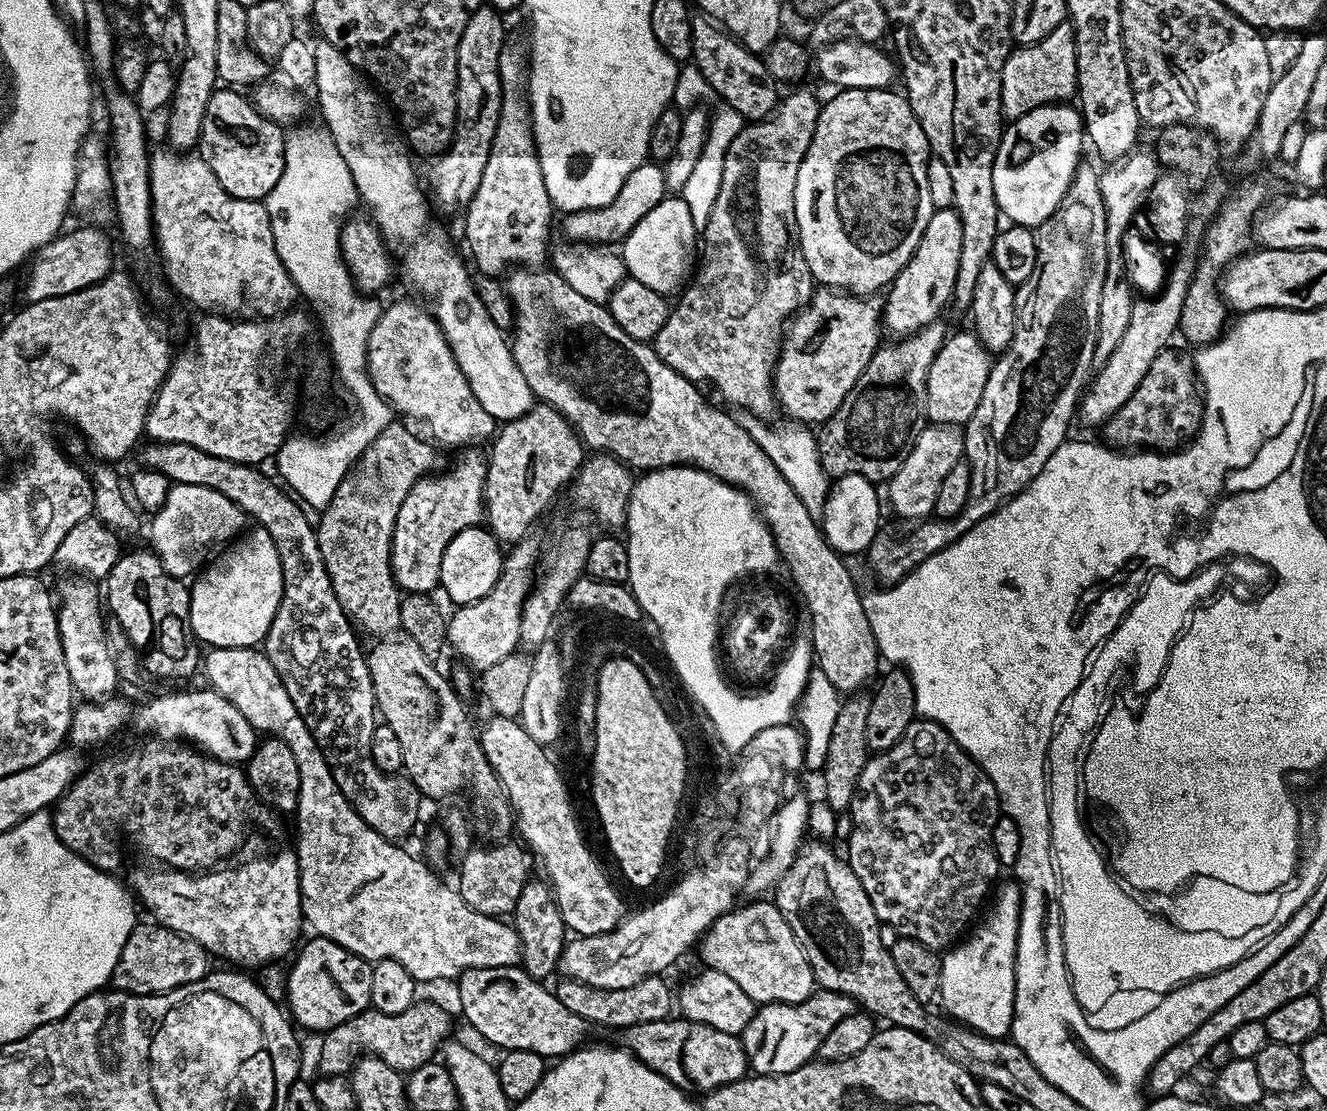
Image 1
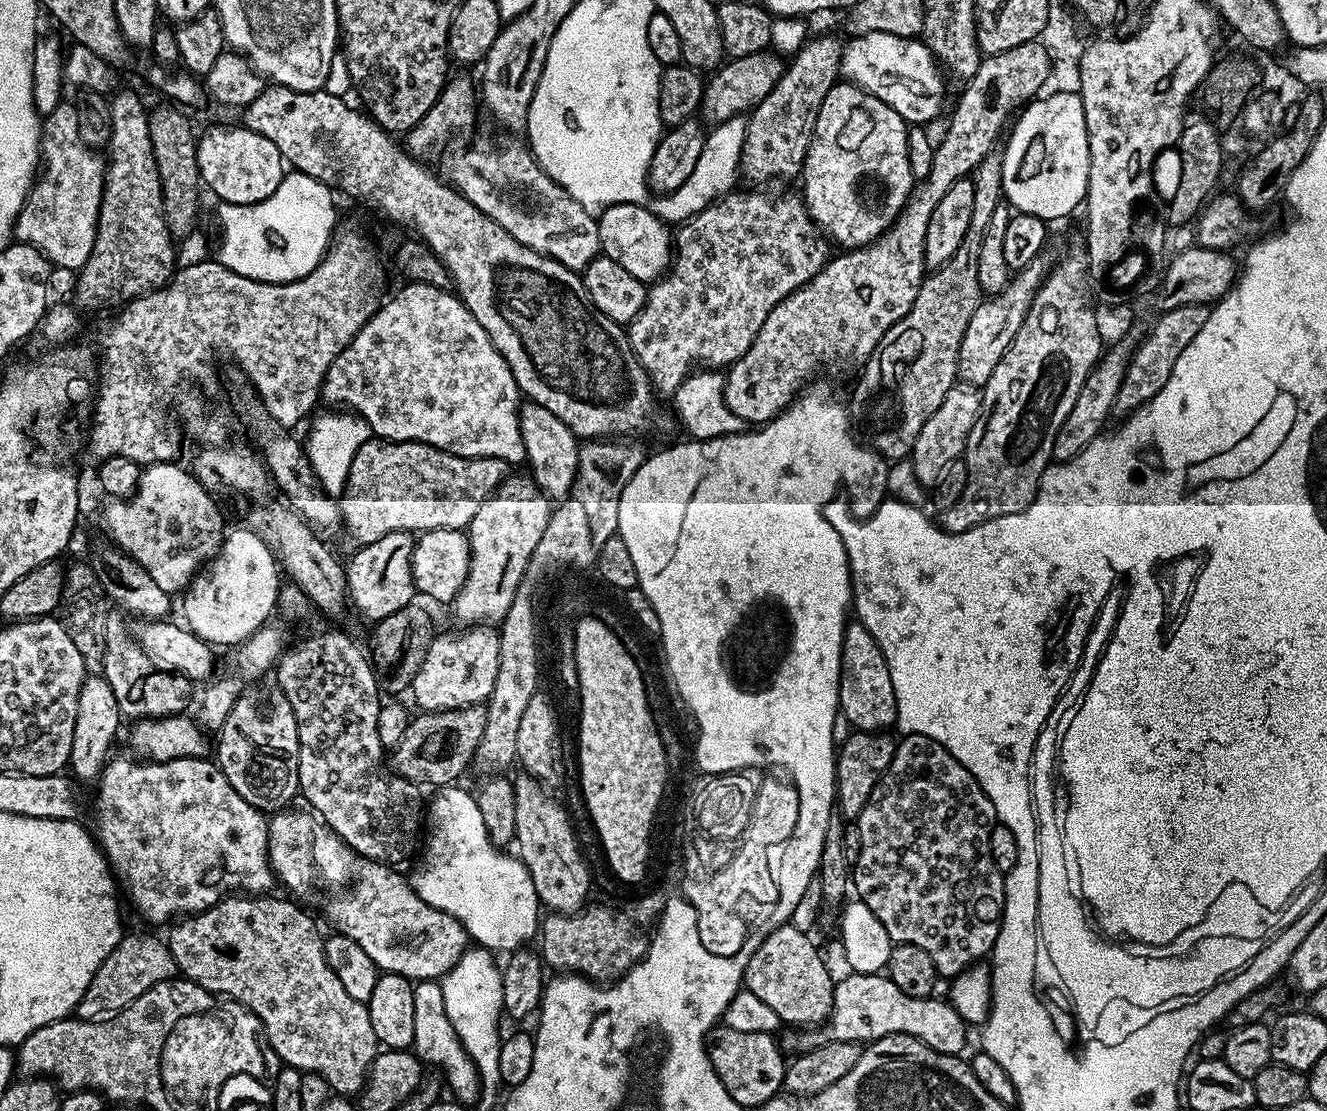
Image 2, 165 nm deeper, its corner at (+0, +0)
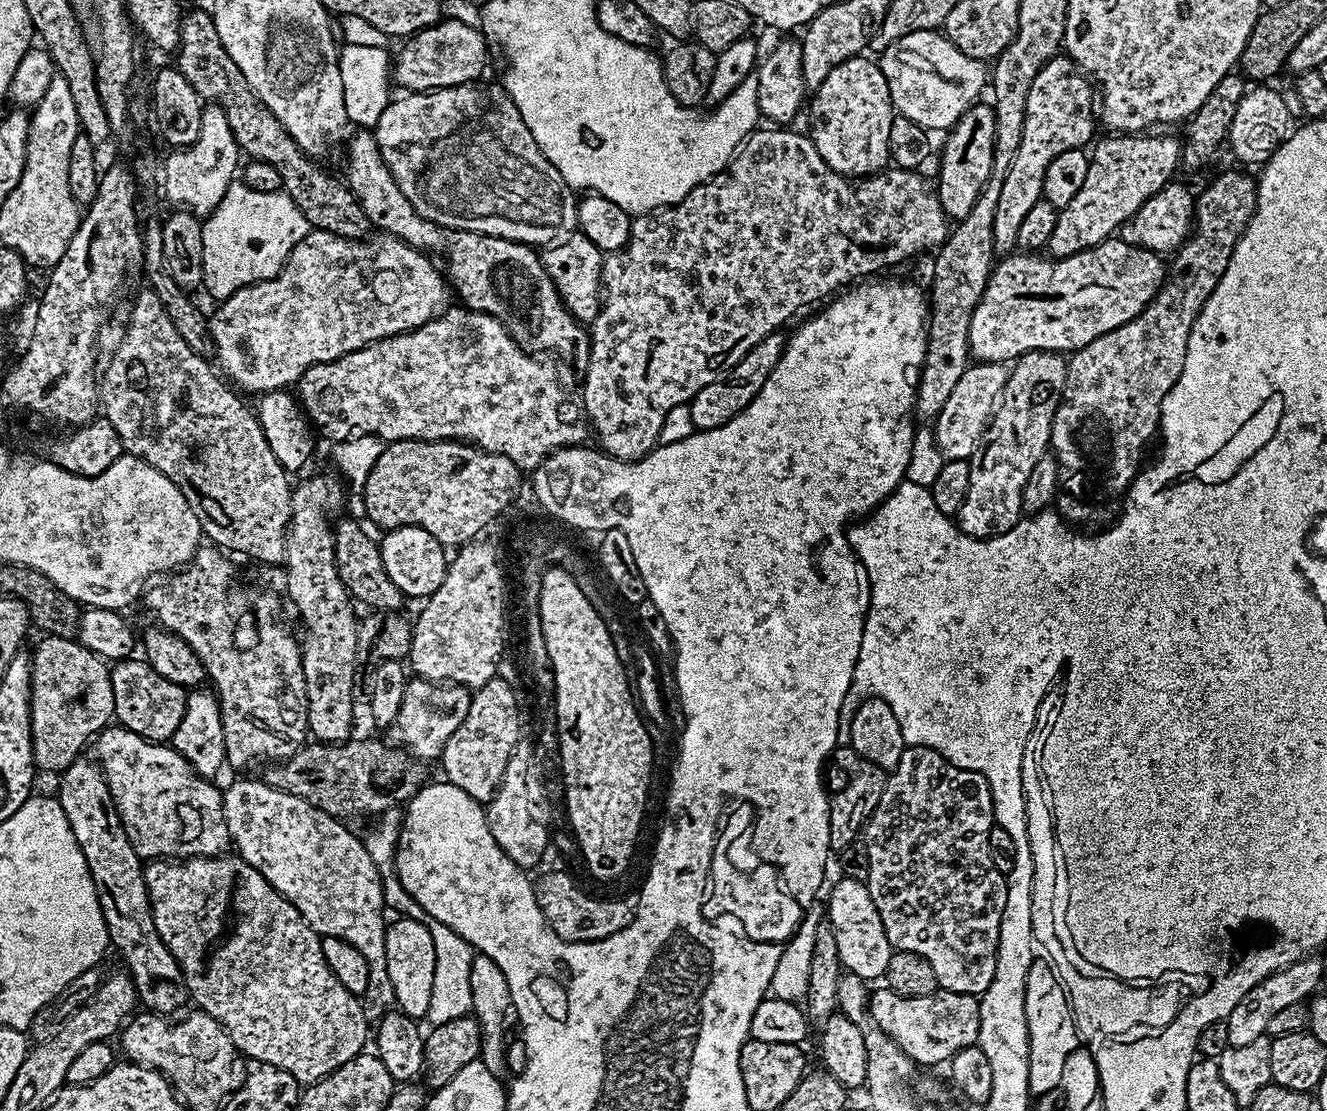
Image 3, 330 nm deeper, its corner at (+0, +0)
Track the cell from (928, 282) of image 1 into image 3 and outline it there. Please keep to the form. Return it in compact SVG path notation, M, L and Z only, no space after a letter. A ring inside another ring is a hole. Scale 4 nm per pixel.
M976 102L962 113L955 125L948 129L943 137L944 149L939 149L940 181L935 181L934 191L940 199L940 205L949 221L965 220L974 210L974 202L978 202L978 194L982 194L984 183L992 173L994 162L994 128L996 119L991 103Z

